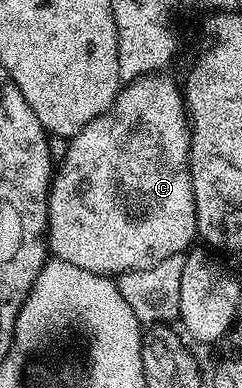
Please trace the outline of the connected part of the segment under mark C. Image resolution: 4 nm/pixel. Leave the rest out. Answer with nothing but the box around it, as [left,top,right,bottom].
[48,74,197,276]

